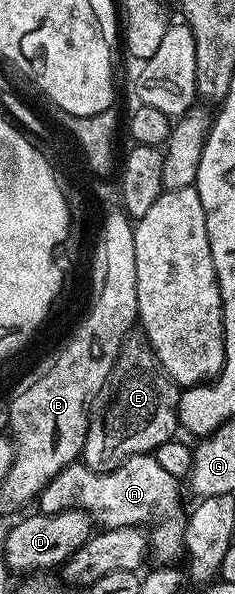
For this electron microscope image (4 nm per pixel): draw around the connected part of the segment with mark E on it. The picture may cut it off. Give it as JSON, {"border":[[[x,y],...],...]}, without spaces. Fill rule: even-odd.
{"border":[[[142,335],[129,336],[92,405],[82,464],[95,473],[109,473],[127,457],[151,454],[162,443],[173,440],[178,430],[176,405],[180,394],[176,382],[161,369],[156,354],[148,348],[146,338]]]}

